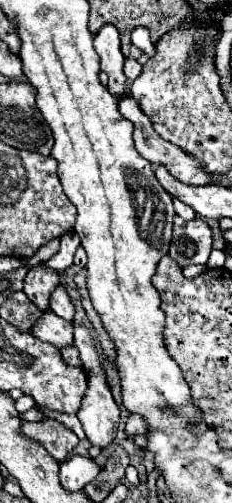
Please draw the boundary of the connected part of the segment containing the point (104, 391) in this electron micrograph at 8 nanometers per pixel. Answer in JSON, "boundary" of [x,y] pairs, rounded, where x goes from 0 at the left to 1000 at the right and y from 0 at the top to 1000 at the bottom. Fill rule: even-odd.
{"boundary":[[[319,642],[319,686],[345,698],[353,734],[379,746],[371,750],[379,753],[379,773],[371,773],[371,785],[353,789],[336,833],[345,833],[353,849],[362,849],[362,861],[379,869],[379,877],[397,885],[457,889],[500,869],[500,853],[509,853],[509,837],[517,837],[517,813],[509,813],[509,805],[500,805],[500,797],[491,797],[491,789],[474,781],[474,769],[457,761],[457,742],[448,742],[448,730],[440,730],[431,710],[422,710],[422,698],[414,698],[414,682],[397,674],[397,654],[371,650],[371,646]]]}

